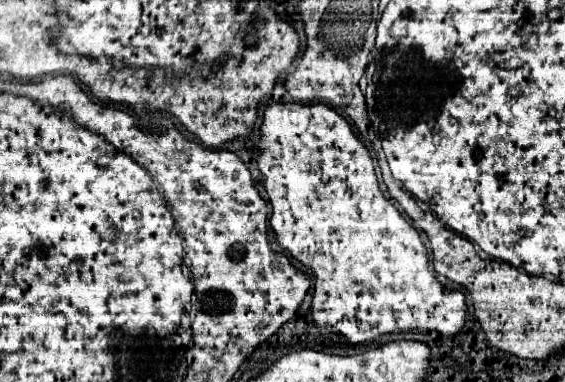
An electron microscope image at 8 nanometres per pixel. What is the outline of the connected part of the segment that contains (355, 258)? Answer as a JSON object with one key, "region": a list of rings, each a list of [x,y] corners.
{"region":[[[300,102],[268,104],[260,126],[256,162],[272,204],[270,228],[276,244],[314,272],[310,314],[316,328],[328,328],[350,344],[360,344],[396,330],[436,330],[450,338],[462,330],[466,322],[464,294],[460,290],[446,290],[426,268],[428,256],[418,232],[384,198],[368,148],[334,108]]]}

